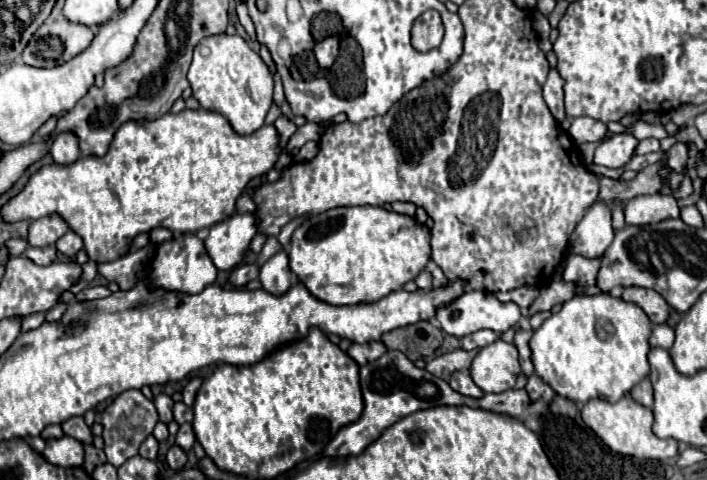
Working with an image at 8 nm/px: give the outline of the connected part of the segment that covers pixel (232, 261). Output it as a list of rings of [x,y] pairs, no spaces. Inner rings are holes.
[[[232,214],[210,228],[204,244],[218,270],[234,270],[242,264],[256,230],[256,214]]]

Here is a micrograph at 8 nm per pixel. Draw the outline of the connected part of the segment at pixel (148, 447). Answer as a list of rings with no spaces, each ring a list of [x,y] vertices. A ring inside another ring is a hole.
[[[152,434],[142,442],[142,446],[140,446],[140,456],[148,458],[148,460],[156,460],[156,456],[158,456],[158,440],[156,440]]]

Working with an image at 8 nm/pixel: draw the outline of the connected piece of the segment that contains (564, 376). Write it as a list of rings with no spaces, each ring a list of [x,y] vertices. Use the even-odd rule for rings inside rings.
[[[576,294],[560,312],[534,330],[530,338],[532,364],[536,374],[568,400],[588,402],[590,398],[604,398],[616,402],[650,372],[646,358],[650,332],[652,322],[640,306],[610,294]]]

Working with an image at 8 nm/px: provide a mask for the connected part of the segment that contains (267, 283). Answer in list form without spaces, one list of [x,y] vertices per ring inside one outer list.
[[[284,250],[276,252],[262,268],[260,268],[260,282],[262,288],[274,296],[282,296],[286,294],[292,284],[294,284],[294,276],[288,270],[288,256]]]

